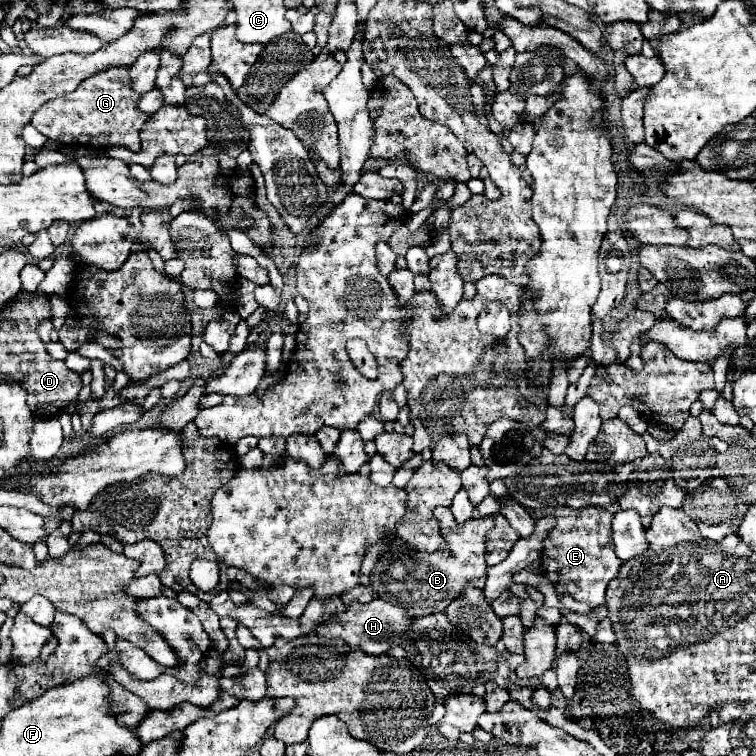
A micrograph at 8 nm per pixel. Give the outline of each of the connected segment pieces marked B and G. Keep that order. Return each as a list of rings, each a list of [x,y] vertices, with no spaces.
[[[448,507],[434,509],[434,519],[438,521],[440,535],[446,541],[446,547],[434,553],[398,553],[386,551],[378,557],[374,569],[370,571],[370,585],[376,597],[406,609],[406,615],[412,619],[426,617],[430,613],[444,611],[454,599],[462,597],[464,589],[476,587],[484,589],[486,583],[486,533],[490,531],[494,519],[468,519],[466,523],[456,523]]]
[[[108,69],[82,81],[74,93],[44,103],[34,113],[32,125],[58,143],[80,143],[94,149],[120,145],[134,151],[140,145],[140,129],[148,117],[140,111],[138,99],[140,95],[130,89],[130,69]]]

